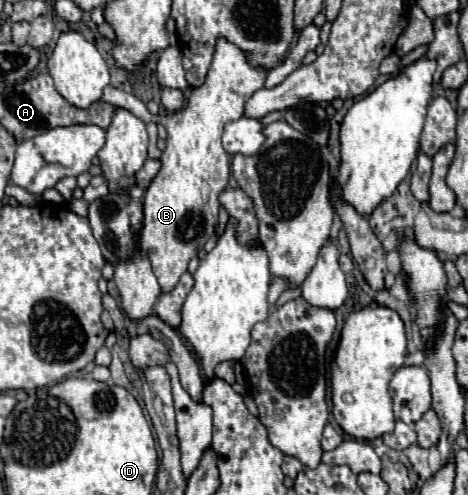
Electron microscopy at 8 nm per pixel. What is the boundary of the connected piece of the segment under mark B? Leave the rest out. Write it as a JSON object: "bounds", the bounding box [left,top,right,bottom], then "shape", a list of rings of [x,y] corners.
{"bounds":[141,38,267,292],"shape":[[[219,38],[207,78],[199,88],[191,90],[187,106],[169,116],[159,116],[159,124],[167,130],[167,146],[159,158],[161,170],[145,192],[141,248],[147,252],[163,292],[169,292],[179,282],[179,276],[187,272],[189,260],[213,236],[219,212],[217,196],[227,188],[231,176],[229,156],[221,146],[223,126],[243,116],[247,98],[263,88],[267,74],[265,66],[251,64],[245,50]]]}

